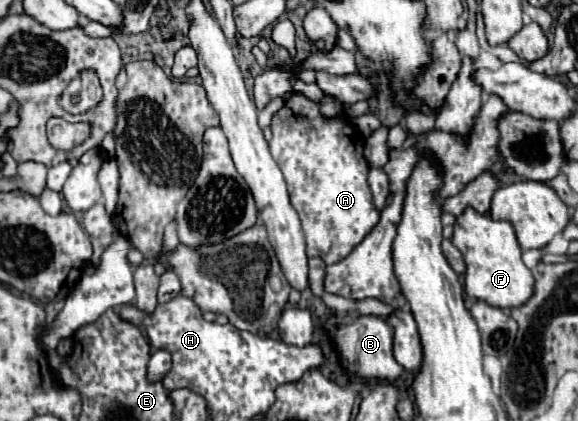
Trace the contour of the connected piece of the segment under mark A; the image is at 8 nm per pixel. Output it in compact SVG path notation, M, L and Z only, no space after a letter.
M300 93L288 99L284 109L280 109L274 115L272 133L274 135L270 139L270 153L284 173L284 179L288 183L290 203L300 215L302 231L306 235L308 257L320 257L324 259L326 265L342 261L380 221L380 211L374 207L372 193L366 181L368 163L362 155L364 139L344 117L334 117L334 119L324 117L320 113L318 103L312 103Z

